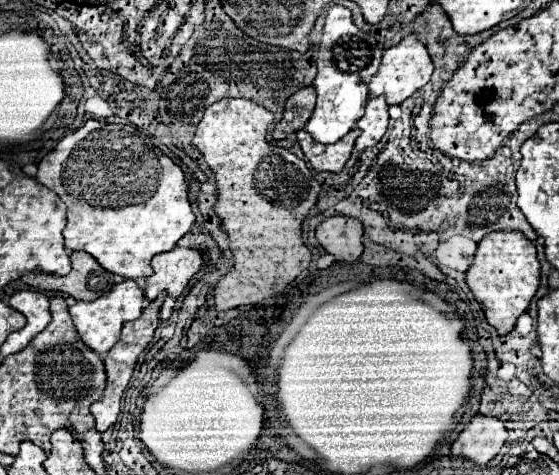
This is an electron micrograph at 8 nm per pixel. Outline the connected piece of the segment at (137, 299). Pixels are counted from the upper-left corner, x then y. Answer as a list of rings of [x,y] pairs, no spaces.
[[[123,280],[119,284],[113,286],[113,290],[93,302],[75,302],[71,308],[69,308],[69,314],[73,318],[73,324],[77,328],[77,334],[79,338],[97,354],[107,354],[115,342],[119,340],[119,334],[121,334],[121,326],[123,322],[129,322],[129,320],[137,320],[141,316],[141,310],[143,310],[143,302],[145,302],[145,296],[143,296],[143,290],[133,282],[133,280]]]

